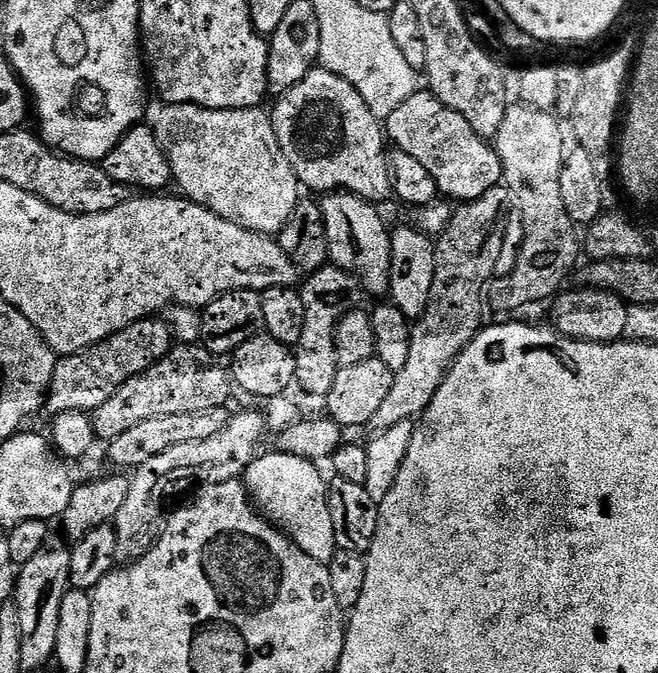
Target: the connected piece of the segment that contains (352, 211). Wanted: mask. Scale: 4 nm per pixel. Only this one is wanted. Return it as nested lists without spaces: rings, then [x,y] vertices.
[[[343,191],[325,195],[319,201],[319,206],[326,226],[329,261],[343,272],[355,276],[365,293],[373,292],[376,296],[382,296],[378,298],[387,297],[392,265],[392,238],[390,228],[384,225],[380,217],[381,209],[375,203]]]

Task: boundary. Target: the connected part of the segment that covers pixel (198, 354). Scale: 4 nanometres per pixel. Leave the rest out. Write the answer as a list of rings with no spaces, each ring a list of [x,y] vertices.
[[[199,343],[180,344],[150,370],[130,378],[125,386],[91,415],[92,429],[97,441],[109,444],[140,422],[178,414],[200,414],[214,407],[225,407],[228,395],[234,392],[229,373],[216,365],[217,357]]]

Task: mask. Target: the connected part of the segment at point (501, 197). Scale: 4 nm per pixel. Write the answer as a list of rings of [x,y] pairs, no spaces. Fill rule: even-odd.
[[[497,186],[477,200],[461,203],[453,211],[452,220],[439,233],[434,244],[436,261],[428,304],[411,325],[405,364],[395,373],[386,399],[367,424],[373,433],[385,432],[398,422],[415,421],[421,416],[430,406],[453,362],[479,334],[485,323],[486,289],[494,277],[494,266],[502,251],[504,231],[513,204],[508,189]]]

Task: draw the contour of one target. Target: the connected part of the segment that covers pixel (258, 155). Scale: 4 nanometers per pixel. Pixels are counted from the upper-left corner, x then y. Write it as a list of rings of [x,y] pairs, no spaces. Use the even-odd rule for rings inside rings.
[[[164,104],[161,109],[161,112],[156,116],[154,131],[162,150],[168,153],[168,161],[170,162],[170,170],[172,171],[175,187],[180,187],[184,191],[181,193],[192,203],[200,204],[202,207],[210,209],[216,216],[236,224],[239,228],[245,228],[248,232],[259,232],[261,236],[269,238],[279,237],[280,231],[286,226],[286,222],[290,222],[290,214],[294,214],[297,204],[302,199],[302,185],[299,182],[299,178],[295,176],[290,162],[283,156],[283,152],[279,148],[278,138],[272,129],[271,115],[260,106],[248,109],[208,109],[194,104]]]

